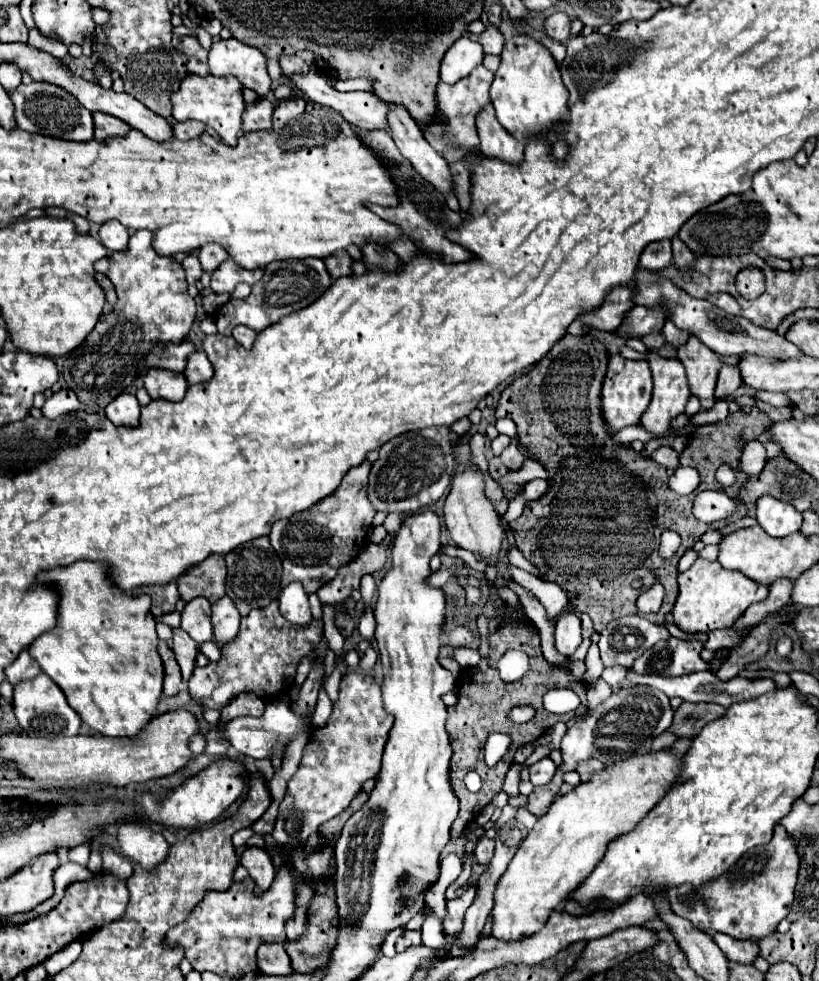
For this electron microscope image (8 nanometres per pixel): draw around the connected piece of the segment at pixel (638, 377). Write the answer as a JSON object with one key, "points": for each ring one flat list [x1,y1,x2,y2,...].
{"points":[[610,355,608,361,608,375,604,379,602,387,602,415,604,421,612,427,616,433,618,429,626,425,638,425,640,415,646,411,652,397,652,373,648,367,648,361,630,361,616,355]]}

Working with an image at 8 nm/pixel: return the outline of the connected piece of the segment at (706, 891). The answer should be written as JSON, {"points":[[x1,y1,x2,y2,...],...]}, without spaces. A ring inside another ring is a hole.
{"points":[[782,825,774,827,774,837,770,843,762,845,762,851,764,853,754,847,752,851,744,853,734,867,710,881,710,887,694,887,690,883,670,887,666,897,670,899,672,911,690,919,702,931,724,933,732,939,762,939,776,933,778,923,792,909,800,859,794,849,794,841,788,837]]}

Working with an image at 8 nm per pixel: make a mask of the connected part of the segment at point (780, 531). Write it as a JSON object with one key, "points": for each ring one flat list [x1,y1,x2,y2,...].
{"points":[[770,495,758,501,756,519,770,537,786,537,800,531,802,525,802,515,790,503,774,499]]}

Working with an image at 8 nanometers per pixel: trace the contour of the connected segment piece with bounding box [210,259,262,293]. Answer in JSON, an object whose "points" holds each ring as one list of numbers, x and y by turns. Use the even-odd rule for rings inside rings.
{"points":[[226,259,212,273,212,285,210,287,214,293,232,293,238,283,254,285,256,281,260,281,260,277,262,277,262,269,244,271,242,267,236,267,236,263,232,263,232,259]]}

